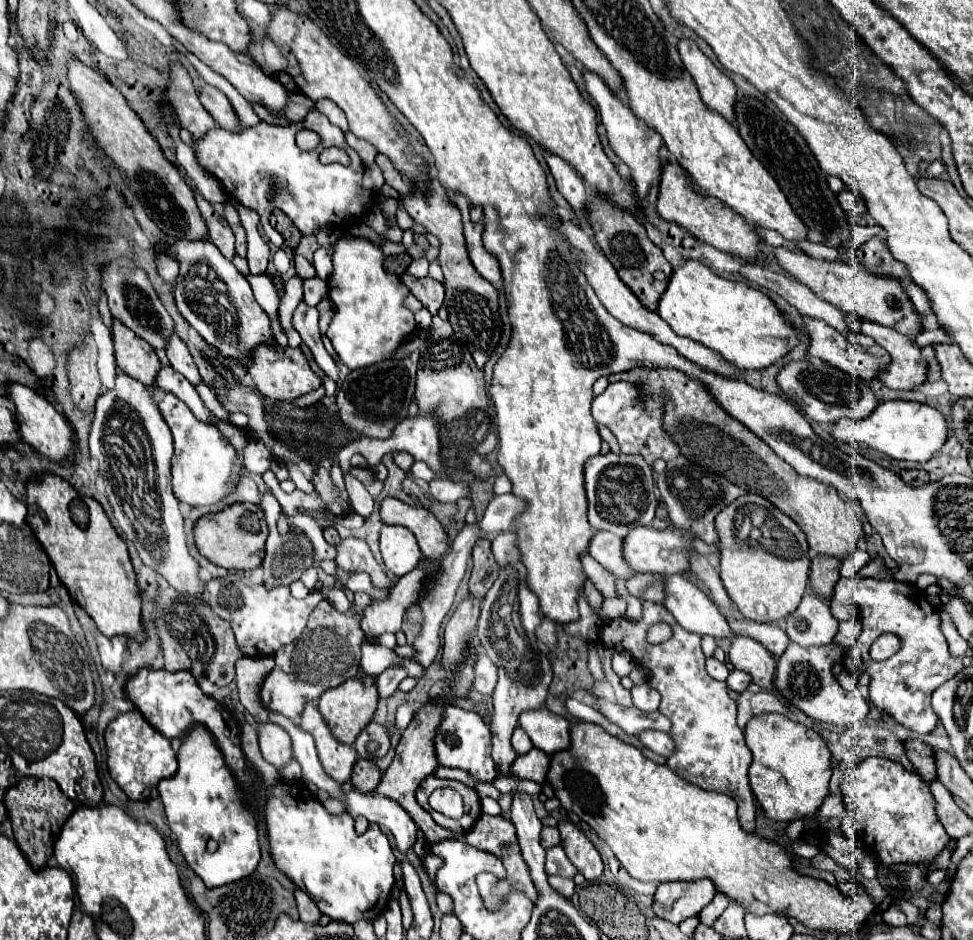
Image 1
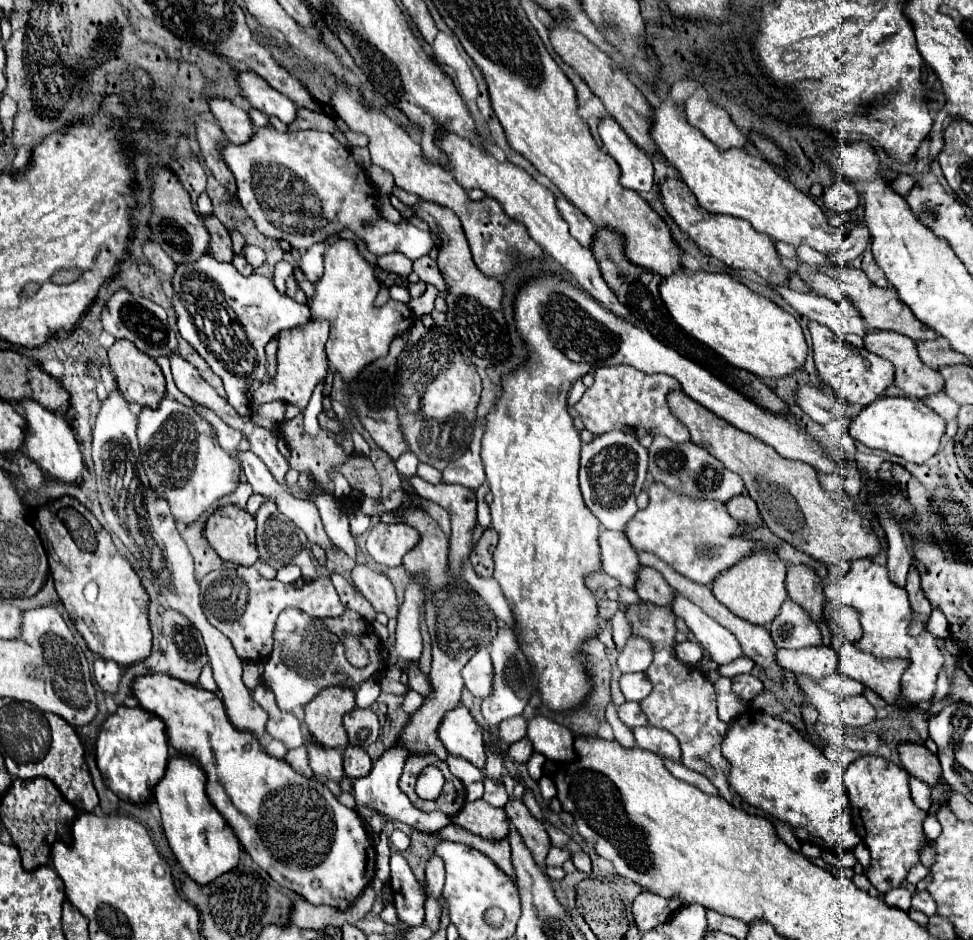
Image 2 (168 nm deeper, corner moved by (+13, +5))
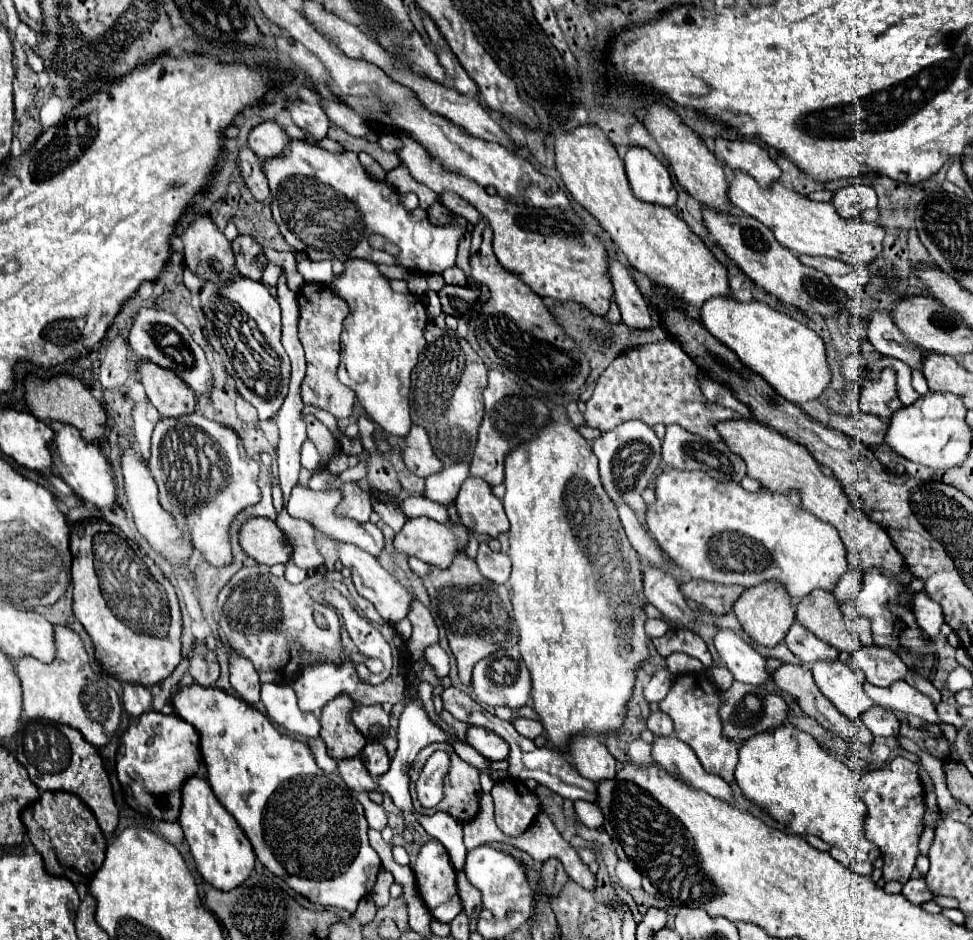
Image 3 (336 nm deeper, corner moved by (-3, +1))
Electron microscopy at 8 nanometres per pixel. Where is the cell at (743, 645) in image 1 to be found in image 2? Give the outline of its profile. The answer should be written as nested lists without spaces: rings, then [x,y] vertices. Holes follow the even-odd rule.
[[[740,674],[740,676],[736,676],[736,680],[732,680],[732,692],[734,692],[740,700],[744,700],[744,702],[748,702],[748,704],[750,704],[762,690],[764,690],[762,680],[754,678],[752,674]]]

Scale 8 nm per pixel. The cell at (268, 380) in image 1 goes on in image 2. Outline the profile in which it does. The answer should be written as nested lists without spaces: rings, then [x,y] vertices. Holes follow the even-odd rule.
[[[313,318],[304,327],[282,330],[279,333],[278,342],[278,374],[274,382],[258,384],[258,388],[252,392],[252,400],[260,404],[272,402],[272,400],[284,400],[304,410],[314,388],[326,380],[326,374],[330,370],[325,353],[328,330],[330,330],[330,324],[327,320],[318,321]]]

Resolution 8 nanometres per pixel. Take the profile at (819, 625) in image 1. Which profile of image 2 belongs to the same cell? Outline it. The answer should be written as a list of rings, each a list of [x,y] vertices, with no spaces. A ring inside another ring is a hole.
[[[786,600],[780,614],[772,620],[770,636],[778,648],[806,648],[822,644],[818,626],[808,620],[808,614],[804,614],[798,604],[792,604],[792,600]]]

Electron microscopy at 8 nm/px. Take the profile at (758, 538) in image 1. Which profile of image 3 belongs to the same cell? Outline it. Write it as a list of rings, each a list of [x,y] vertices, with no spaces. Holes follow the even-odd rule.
[[[770,580],[770,582],[758,584],[758,586],[746,588],[734,604],[734,614],[740,620],[744,632],[750,634],[756,642],[760,642],[764,646],[776,646],[780,640],[784,640],[788,628],[792,626],[792,622],[796,618],[794,616],[796,608],[794,608],[794,600],[784,592],[782,584],[776,584],[776,580],[774,582]]]

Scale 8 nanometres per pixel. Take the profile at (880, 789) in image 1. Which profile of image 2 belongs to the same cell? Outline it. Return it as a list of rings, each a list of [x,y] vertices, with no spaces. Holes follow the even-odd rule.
[[[882,756],[856,758],[844,772],[844,788],[858,836],[870,850],[870,866],[864,874],[880,894],[886,894],[888,890],[900,886],[906,872],[918,864],[918,850],[926,844],[922,824],[928,814],[916,808],[910,798],[908,772]]]

